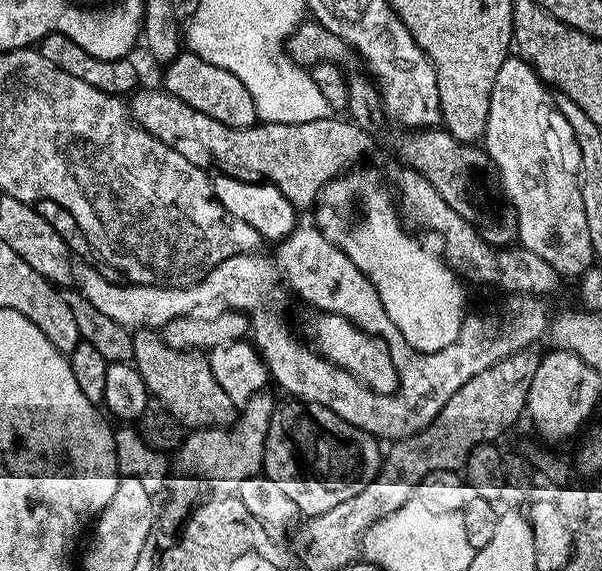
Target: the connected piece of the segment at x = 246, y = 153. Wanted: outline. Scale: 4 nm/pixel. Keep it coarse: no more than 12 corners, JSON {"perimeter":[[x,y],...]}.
{"perimeter":[[163,89],[132,122],[297,209],[372,147],[344,117],[231,127]]}

